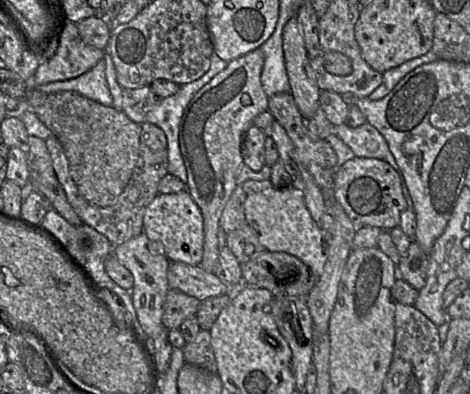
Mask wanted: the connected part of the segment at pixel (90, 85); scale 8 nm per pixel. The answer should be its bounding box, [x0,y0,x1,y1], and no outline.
[36,59,113,106]

